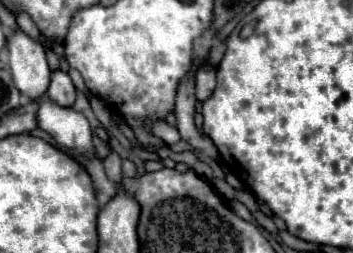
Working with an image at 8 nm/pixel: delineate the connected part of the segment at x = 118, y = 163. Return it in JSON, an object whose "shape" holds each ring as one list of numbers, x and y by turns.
{"shape":[[110,152,106,158,104,158,104,168,106,168,106,174,112,182,120,182,122,180,122,158,116,154,116,152]]}

